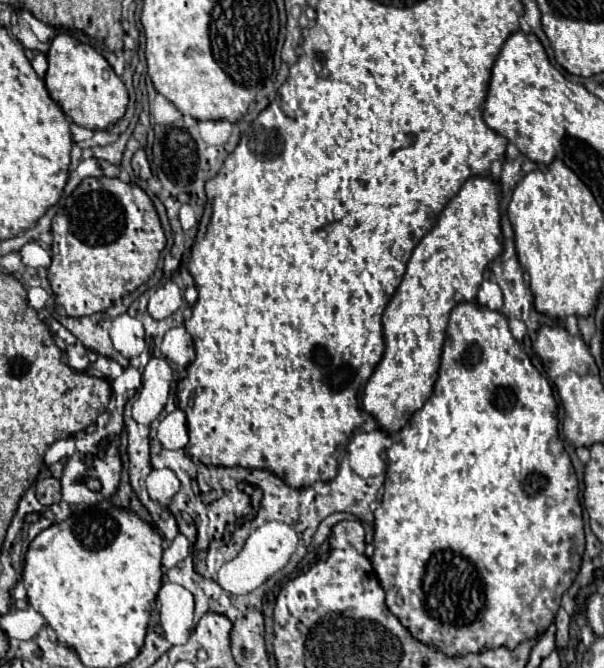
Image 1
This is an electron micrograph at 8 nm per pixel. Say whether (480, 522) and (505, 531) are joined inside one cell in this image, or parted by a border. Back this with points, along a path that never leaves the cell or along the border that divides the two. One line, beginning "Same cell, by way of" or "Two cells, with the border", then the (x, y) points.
Same cell, by way of (492, 518)

